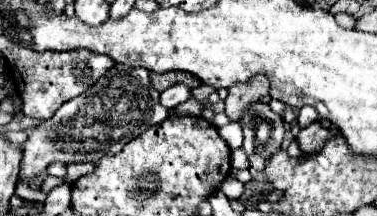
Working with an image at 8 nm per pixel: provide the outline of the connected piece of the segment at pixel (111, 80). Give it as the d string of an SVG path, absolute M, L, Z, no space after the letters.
M115 64L103 74L85 94L65 102L53 118L41 122L37 128L27 130L29 140L23 144L21 180L35 180L51 162L93 162L103 154L117 154L127 142L137 138L147 128L163 122L169 116L167 108L159 102L149 70Z

